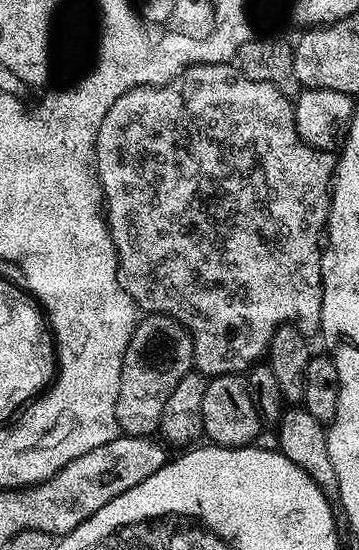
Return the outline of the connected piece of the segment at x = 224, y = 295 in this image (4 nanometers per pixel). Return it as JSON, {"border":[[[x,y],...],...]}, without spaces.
{"border":[[[230,62],[225,63],[197,63],[194,67],[186,67],[182,75],[175,79],[170,79],[167,83],[160,83],[150,87],[135,87],[129,93],[125,93],[113,103],[113,109],[105,115],[105,121],[101,123],[101,129],[97,135],[97,141],[93,148],[93,159],[97,164],[97,174],[99,185],[103,189],[103,201],[105,204],[105,218],[107,228],[111,231],[111,240],[117,253],[119,262],[119,281],[129,293],[129,297],[135,302],[136,308],[147,313],[158,313],[160,315],[171,315],[187,326],[191,332],[191,339],[195,343],[194,370],[204,377],[214,377],[217,375],[237,375],[246,372],[252,365],[260,362],[266,356],[267,347],[271,344],[273,333],[282,323],[294,323],[298,331],[304,335],[314,336],[314,331],[320,330],[321,305],[323,304],[323,253],[321,250],[321,240],[325,235],[327,225],[327,214],[331,212],[331,188],[333,186],[333,176],[335,174],[336,156],[331,151],[316,151],[314,147],[308,146],[299,140],[299,134],[295,132],[295,108],[292,100],[278,91],[275,87],[261,81],[253,81],[245,77],[239,71],[238,66]]]}

